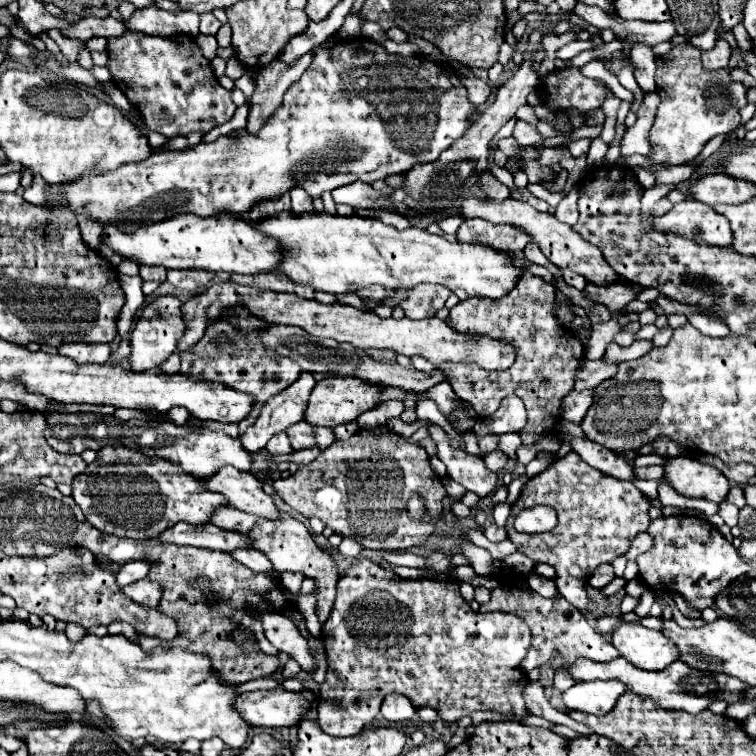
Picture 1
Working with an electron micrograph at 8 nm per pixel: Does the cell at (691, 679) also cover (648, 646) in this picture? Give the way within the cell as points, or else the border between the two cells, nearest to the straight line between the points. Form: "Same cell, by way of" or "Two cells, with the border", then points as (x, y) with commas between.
Two cells, with the border (620, 657), (626, 658), (637, 668), (650, 671), (663, 670), (663, 668), (674, 664), (680, 659)

